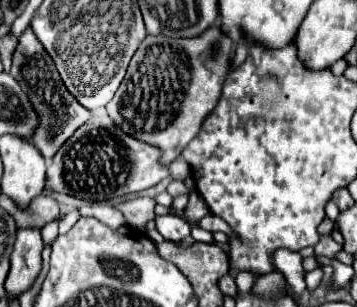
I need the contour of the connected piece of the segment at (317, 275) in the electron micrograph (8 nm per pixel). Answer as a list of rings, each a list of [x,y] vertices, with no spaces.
[[[320,267],[313,271],[306,272],[304,279],[307,289],[310,291],[315,290],[320,285],[322,278],[323,272]]]

